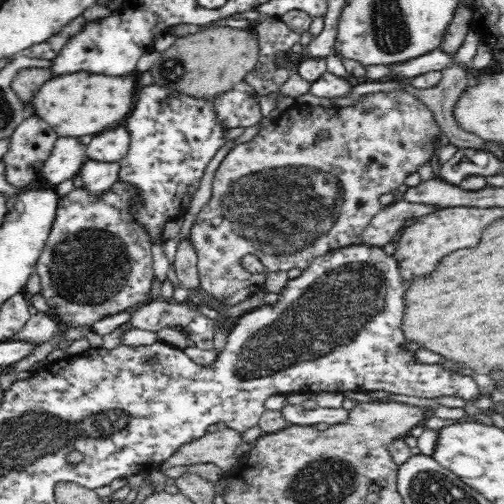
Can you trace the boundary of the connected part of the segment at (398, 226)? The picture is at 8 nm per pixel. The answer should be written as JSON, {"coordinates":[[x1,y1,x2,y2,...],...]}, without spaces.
{"coordinates":[[395,201,381,207,362,231,360,242,370,246,389,248,404,229,408,218,418,218,436,210,435,206]]}

